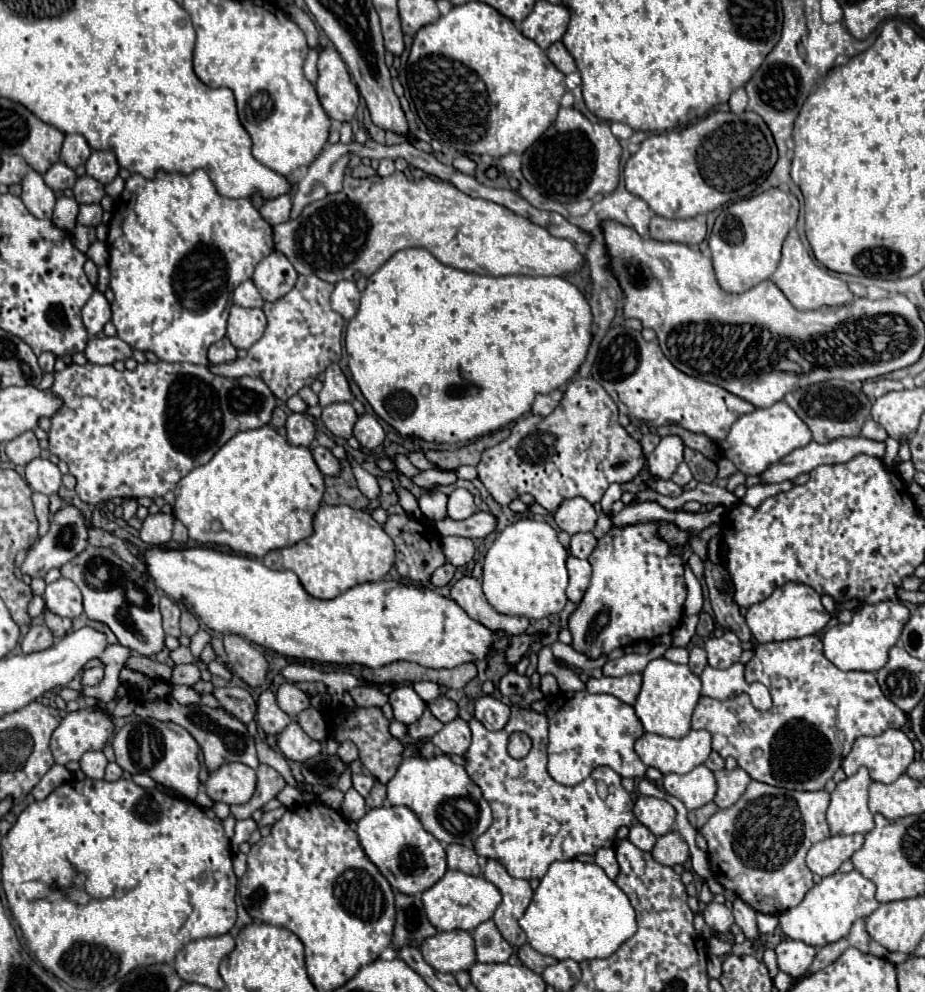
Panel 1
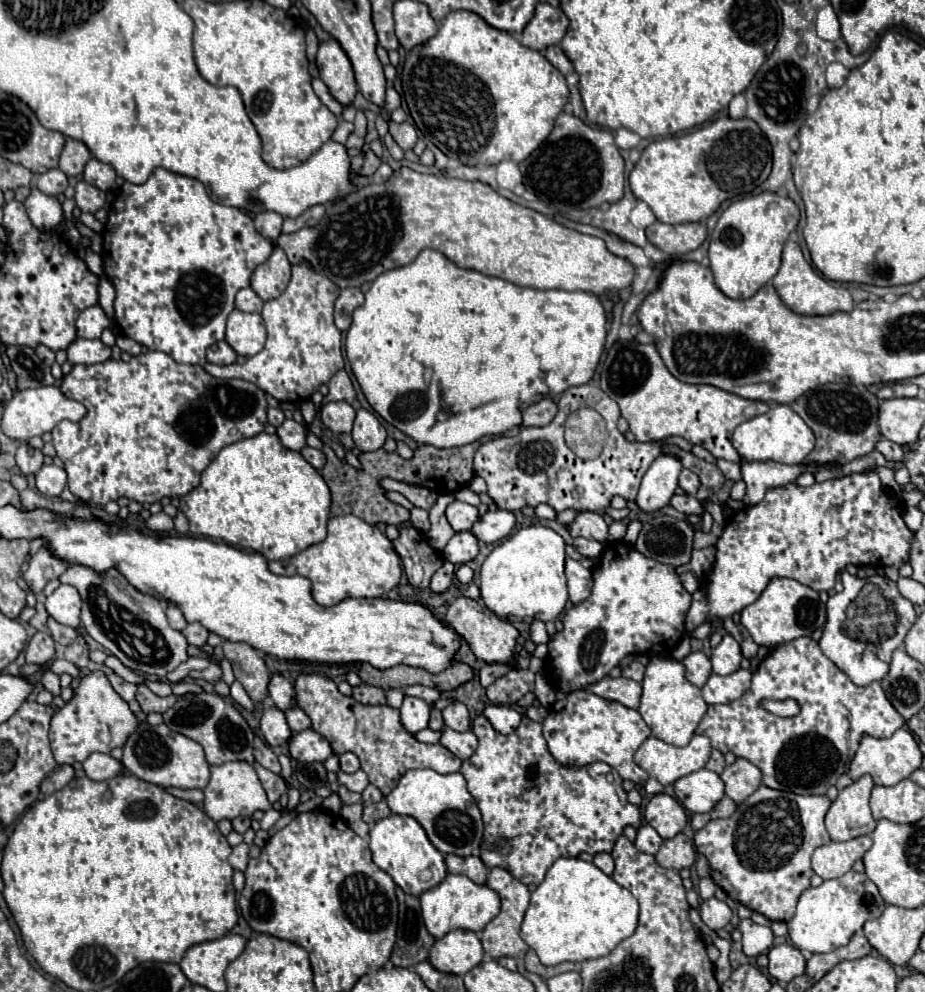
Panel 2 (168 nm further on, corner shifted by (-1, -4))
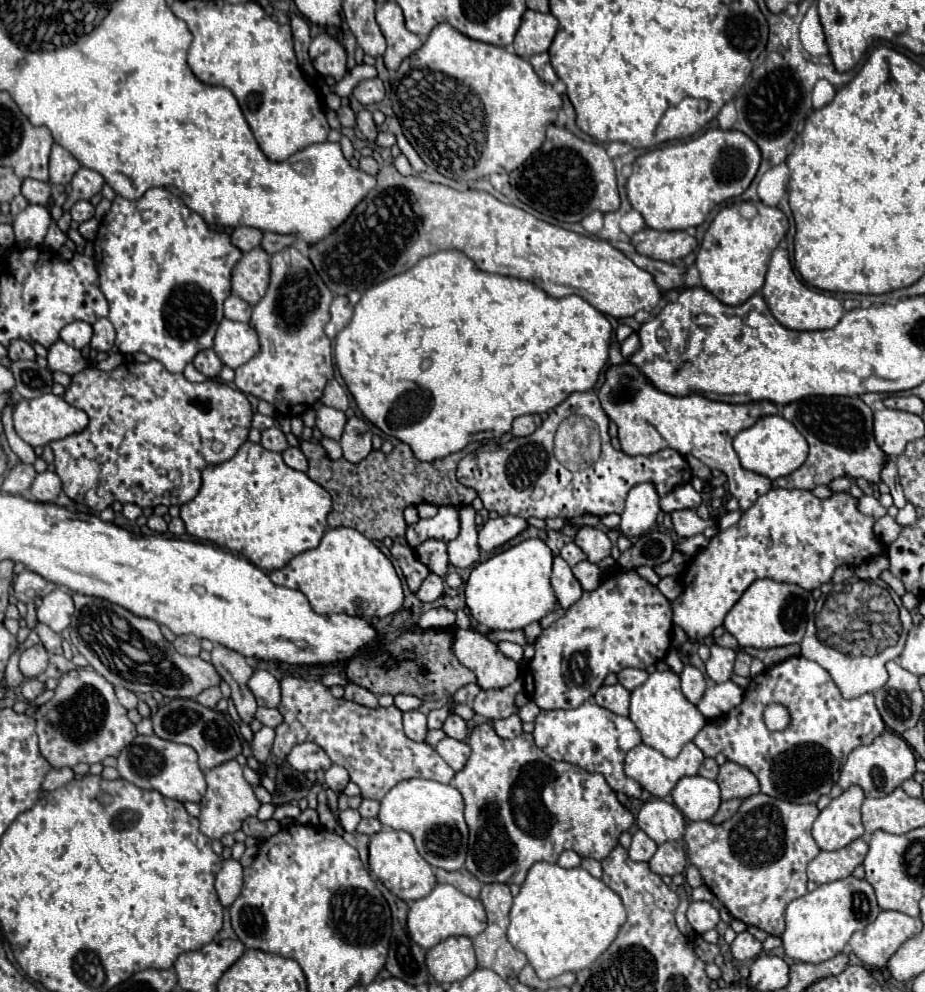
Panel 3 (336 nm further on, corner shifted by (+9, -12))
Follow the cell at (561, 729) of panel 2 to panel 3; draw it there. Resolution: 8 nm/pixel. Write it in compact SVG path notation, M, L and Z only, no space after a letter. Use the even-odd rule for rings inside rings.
M585 701L577 709L541 711L535 719L535 745L543 749L555 761L567 761L579 765L589 773L601 773L613 791L621 791L627 797L641 797L641 785L623 773L623 761L627 751L641 743L641 735L629 717L617 717L609 709L597 703Z

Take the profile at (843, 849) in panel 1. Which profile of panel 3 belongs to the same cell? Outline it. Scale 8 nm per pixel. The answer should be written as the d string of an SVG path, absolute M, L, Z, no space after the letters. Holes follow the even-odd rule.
M855 839L839 851L821 851L807 865L807 877L815 883L829 883L829 881L845 879L853 873L857 865L863 863L867 849L869 845L865 839Z

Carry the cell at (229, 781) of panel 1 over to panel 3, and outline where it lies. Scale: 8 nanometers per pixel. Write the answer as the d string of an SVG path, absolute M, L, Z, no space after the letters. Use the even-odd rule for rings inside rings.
M231 759L229 763L221 763L221 765L209 769L205 773L205 779L207 779L207 793L201 799L199 821L201 821L201 831L207 837L221 839L227 833L235 833L235 831L241 829L241 823L247 817L257 815L257 809L259 809L261 803L257 801L257 797L253 793L253 787L245 781L241 765L235 759Z

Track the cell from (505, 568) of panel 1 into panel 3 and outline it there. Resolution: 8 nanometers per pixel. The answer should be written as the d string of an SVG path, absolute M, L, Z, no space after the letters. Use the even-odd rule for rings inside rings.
M525 539L519 545L477 563L465 583L465 601L469 613L489 629L513 631L541 621L555 609L557 597L549 583L553 553L541 539Z

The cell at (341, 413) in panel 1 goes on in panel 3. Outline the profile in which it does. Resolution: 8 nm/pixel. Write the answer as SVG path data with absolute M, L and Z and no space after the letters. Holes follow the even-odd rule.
M321 405L317 409L317 429L323 433L323 437L339 441L345 423L347 423L347 417L343 411L337 411L337 409L325 407L325 405Z

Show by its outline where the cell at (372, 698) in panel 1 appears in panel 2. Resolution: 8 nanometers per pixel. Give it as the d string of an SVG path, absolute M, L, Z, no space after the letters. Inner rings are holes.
M359 685L353 687L353 699L363 705L383 705L385 703L385 691L371 685Z

